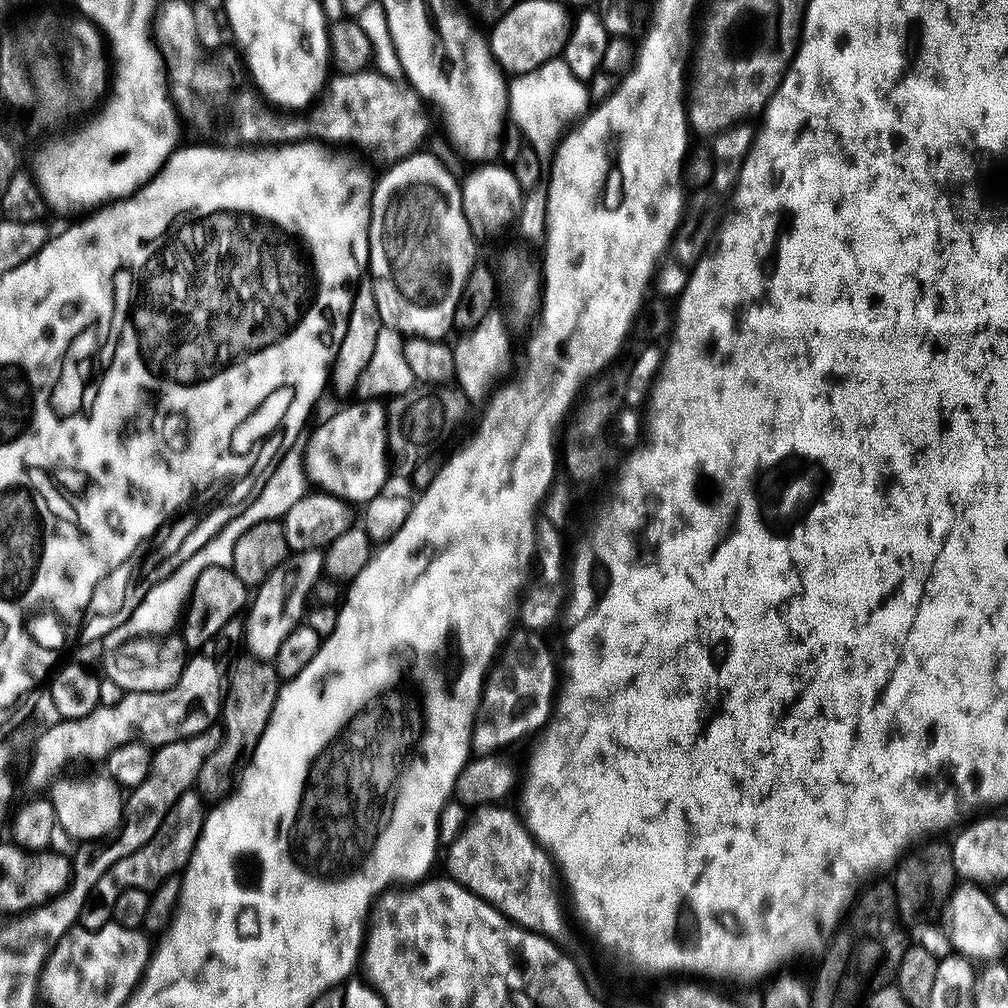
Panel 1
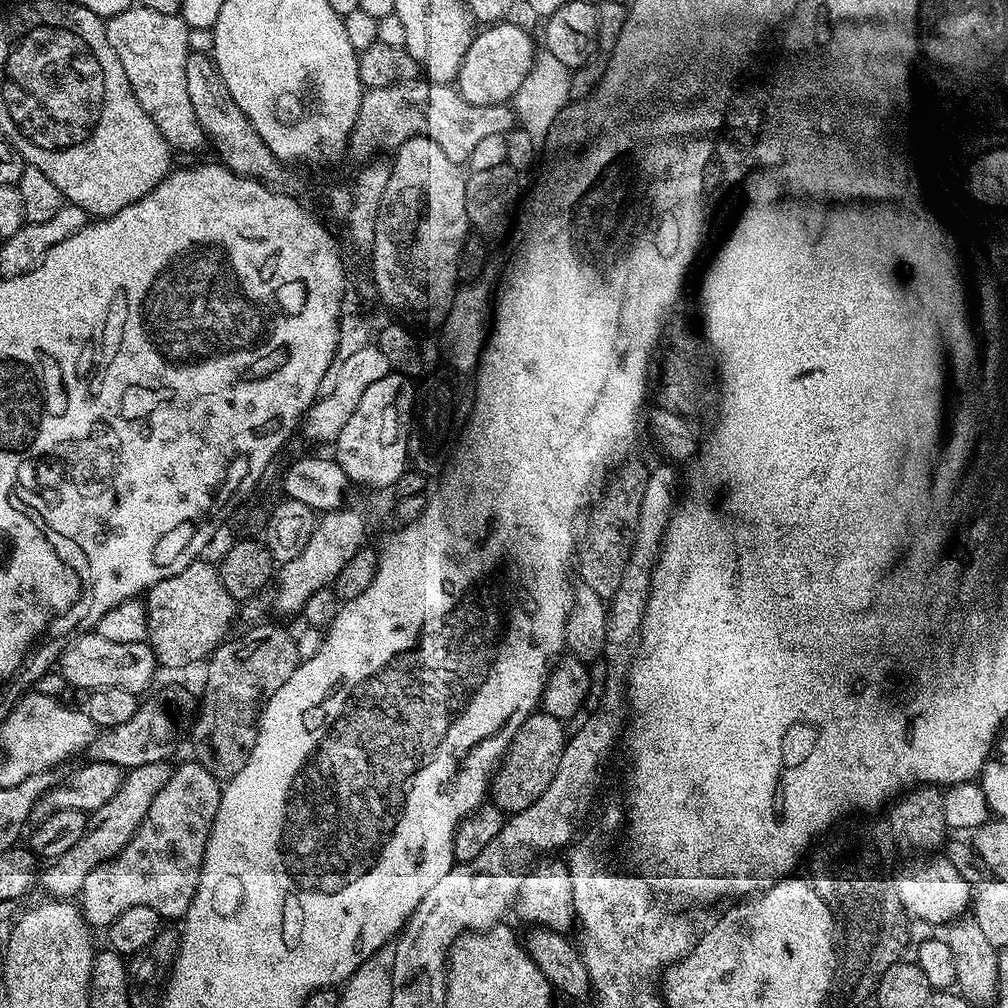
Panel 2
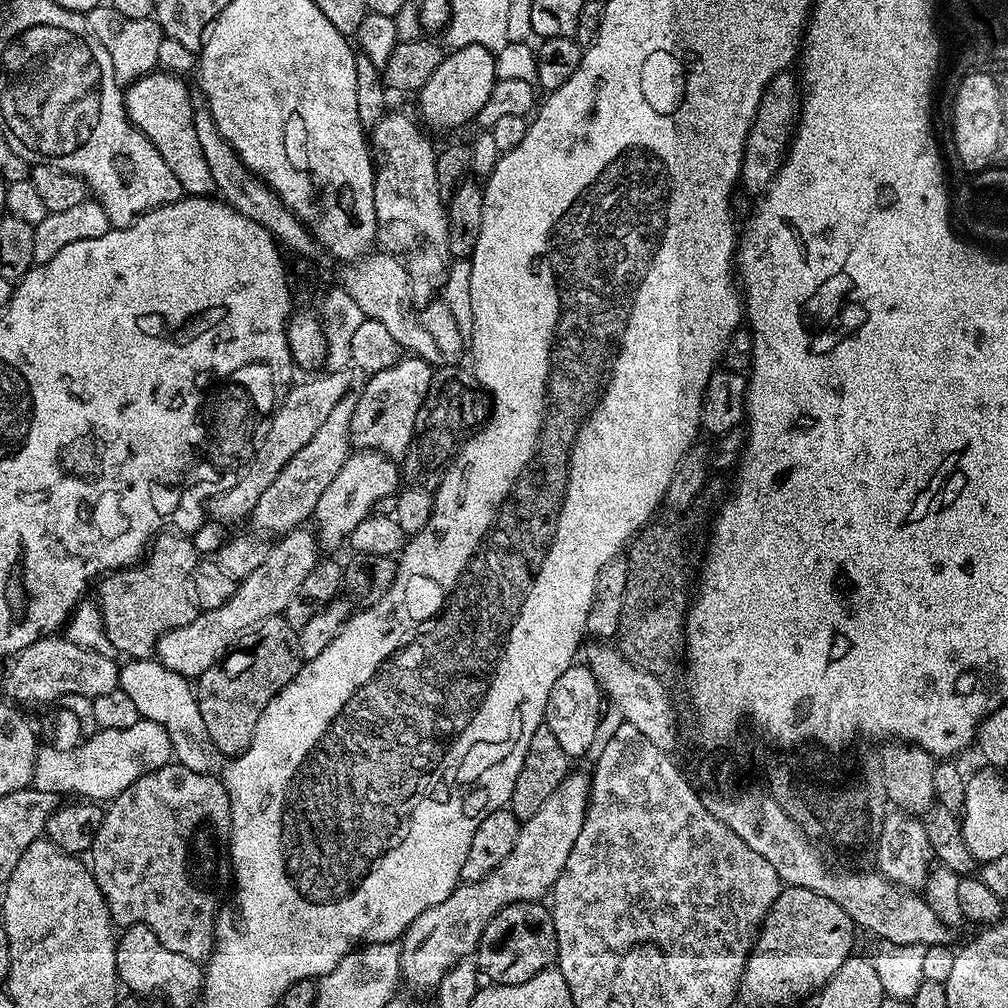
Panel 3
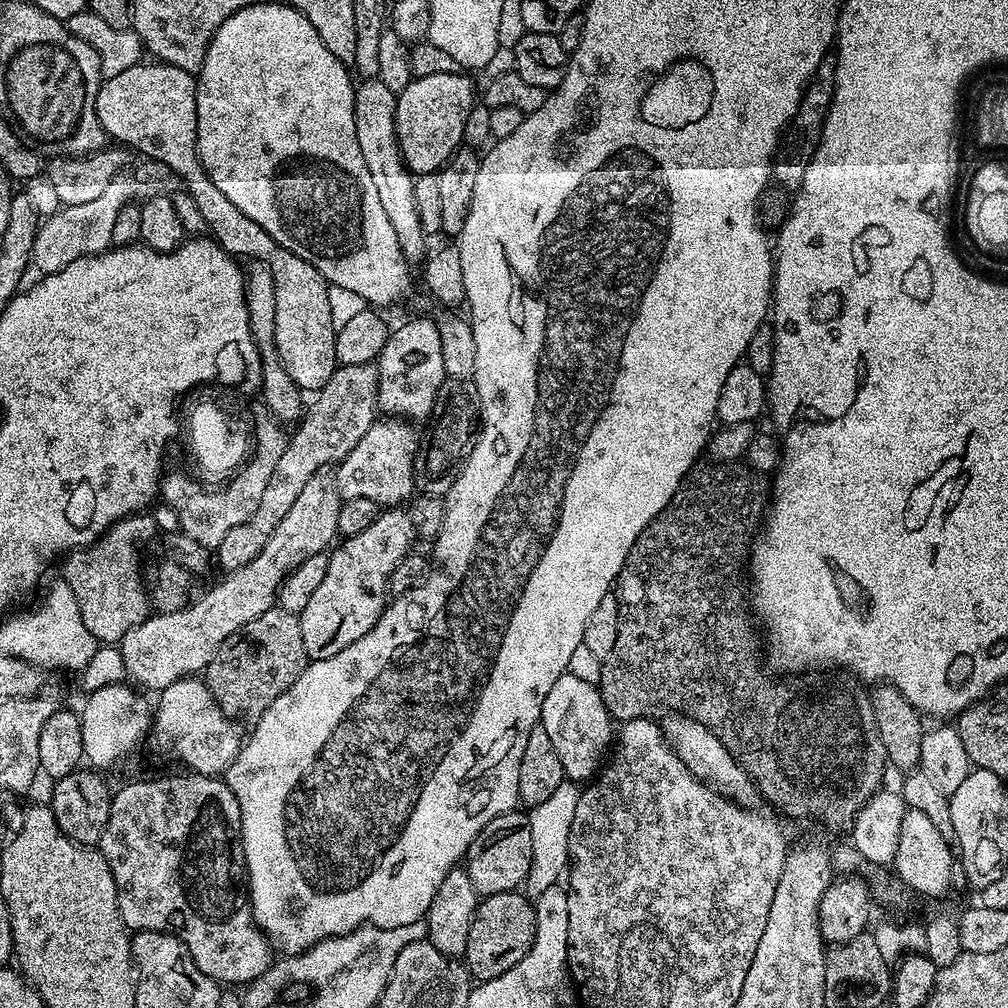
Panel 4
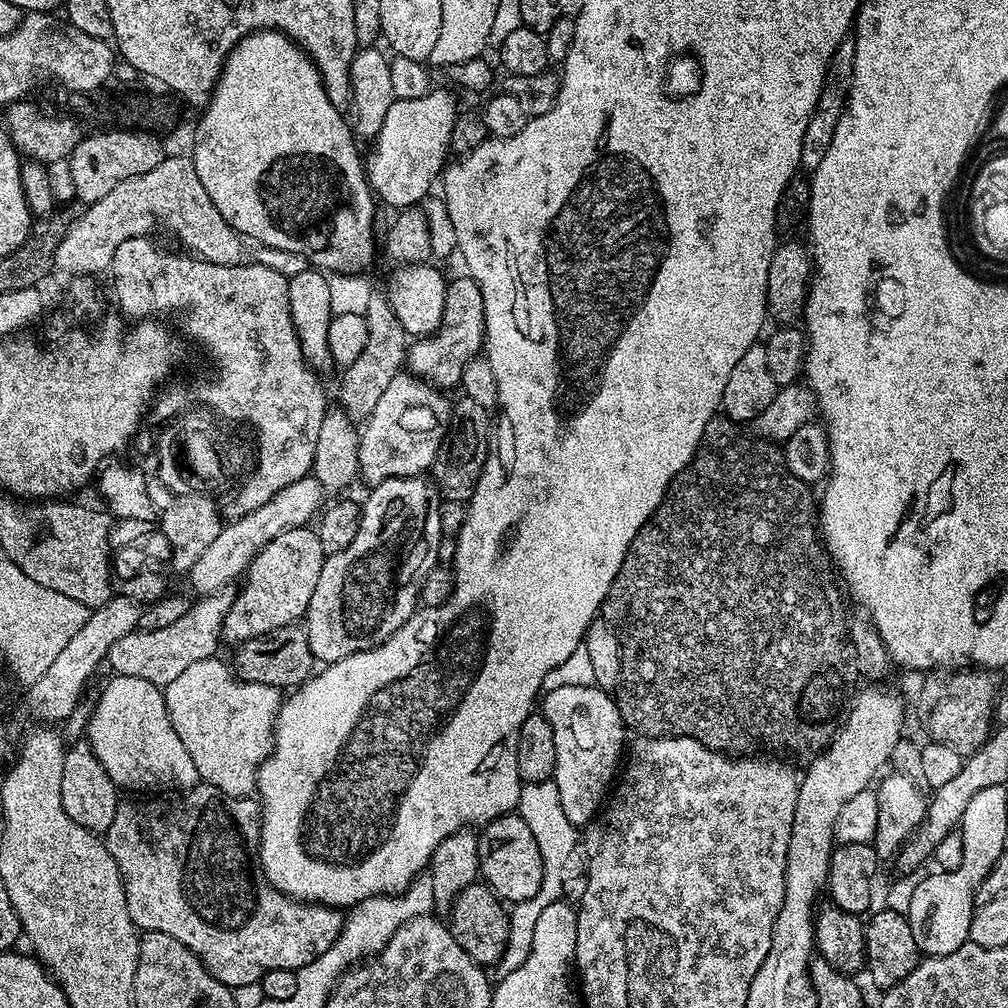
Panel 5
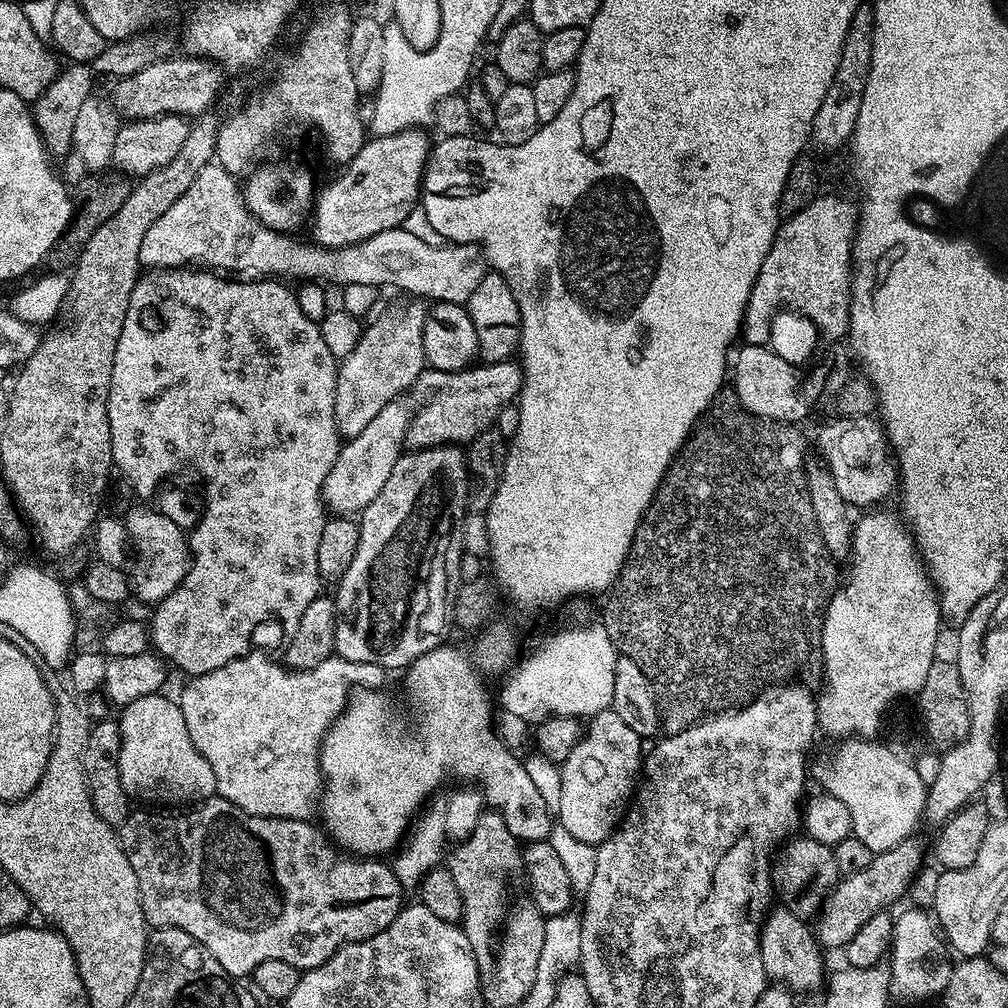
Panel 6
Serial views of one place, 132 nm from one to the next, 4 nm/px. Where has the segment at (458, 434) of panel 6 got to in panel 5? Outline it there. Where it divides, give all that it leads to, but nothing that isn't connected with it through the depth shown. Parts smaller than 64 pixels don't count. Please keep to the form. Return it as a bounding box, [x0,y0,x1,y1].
[359,372,450,486]

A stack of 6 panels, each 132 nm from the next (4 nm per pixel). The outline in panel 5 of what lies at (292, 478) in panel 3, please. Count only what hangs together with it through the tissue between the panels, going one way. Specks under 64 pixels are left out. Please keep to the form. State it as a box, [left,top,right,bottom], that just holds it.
[338,293,407,422]

